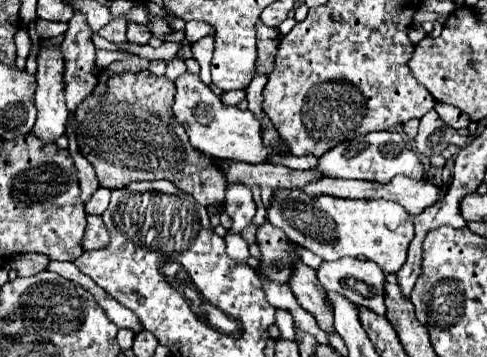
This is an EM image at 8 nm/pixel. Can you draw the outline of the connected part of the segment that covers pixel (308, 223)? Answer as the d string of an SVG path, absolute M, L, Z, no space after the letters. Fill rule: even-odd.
M276 190L268 208L268 220L272 226L284 230L284 234L318 254L322 260L340 258L366 258L376 262L386 274L398 272L408 256L408 246L414 236L414 224L398 204L386 200L344 200L318 196L312 200L304 192Z

